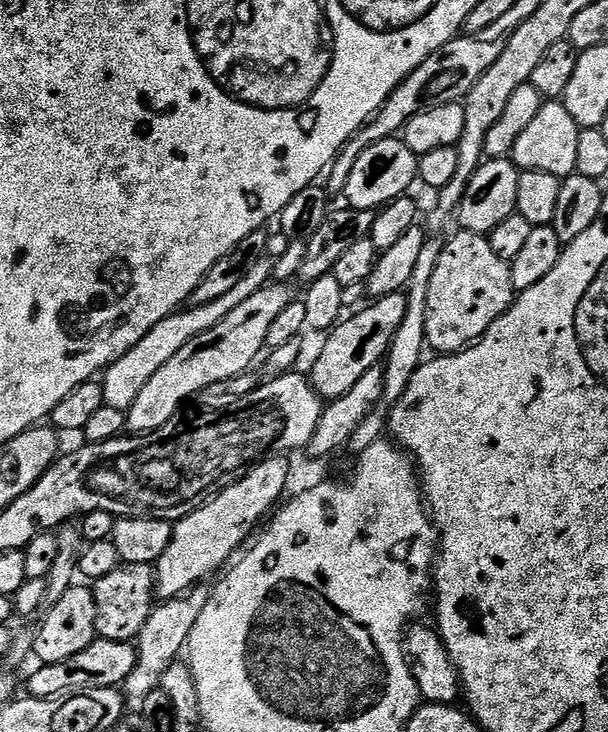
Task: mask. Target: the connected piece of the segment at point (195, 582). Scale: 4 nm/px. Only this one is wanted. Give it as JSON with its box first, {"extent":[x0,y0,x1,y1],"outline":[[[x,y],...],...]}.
{"extent":[154,454,292,601],"outline":[[[284,454],[269,455],[247,469],[238,482],[220,489],[201,508],[175,521],[170,546],[166,546],[166,554],[154,565],[156,595],[161,601],[183,596],[203,585],[207,576],[215,577],[245,547],[244,539],[257,531],[256,523],[281,503],[280,495],[287,490],[288,475],[292,472],[288,460]]]}

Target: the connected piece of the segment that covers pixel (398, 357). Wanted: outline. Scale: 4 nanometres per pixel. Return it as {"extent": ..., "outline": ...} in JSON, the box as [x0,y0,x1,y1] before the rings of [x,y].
{"extent":[383,239,444,406],"outline":[[[425,239],[422,246],[422,255],[419,256],[414,266],[414,274],[410,278],[406,295],[408,305],[406,306],[406,318],[402,318],[402,326],[398,326],[398,334],[394,334],[392,345],[388,347],[388,354],[383,361],[384,370],[384,399],[385,405],[391,406],[402,398],[410,378],[419,370],[426,356],[426,294],[430,286],[430,278],[434,274],[434,266],[438,266],[438,258],[444,249],[444,240]]]}

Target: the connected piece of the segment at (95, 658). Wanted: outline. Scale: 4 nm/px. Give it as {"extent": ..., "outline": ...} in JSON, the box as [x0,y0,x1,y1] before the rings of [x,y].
{"extent":[27,638,136,698],"outline":[[[97,638],[81,650],[66,658],[66,662],[40,664],[37,672],[28,680],[27,695],[50,698],[69,692],[94,690],[95,688],[120,688],[130,678],[130,670],[136,665],[136,645],[132,642],[114,642]]]}

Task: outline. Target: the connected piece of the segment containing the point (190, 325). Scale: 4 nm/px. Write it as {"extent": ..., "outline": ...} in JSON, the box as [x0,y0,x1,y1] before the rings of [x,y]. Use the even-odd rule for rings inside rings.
{"extent":[108,258,273,413],"outline":[[[268,258],[262,259],[249,270],[246,278],[242,278],[242,282],[238,282],[238,286],[234,286],[234,290],[222,294],[222,298],[214,298],[214,302],[185,307],[171,316],[166,316],[162,322],[158,322],[144,335],[142,342],[138,342],[138,346],[134,346],[125,356],[118,358],[116,364],[111,364],[108,368],[112,372],[112,400],[108,404],[114,406],[114,410],[127,413],[134,398],[138,398],[138,390],[146,386],[146,382],[150,382],[150,378],[154,378],[154,374],[158,374],[158,370],[162,370],[162,366],[170,362],[170,358],[174,358],[174,354],[178,354],[178,350],[182,350],[186,342],[210,330],[218,322],[222,322],[222,318],[226,318],[226,314],[230,314],[234,306],[242,306],[242,302],[246,302],[250,294],[265,287],[273,276],[273,261]]]}

